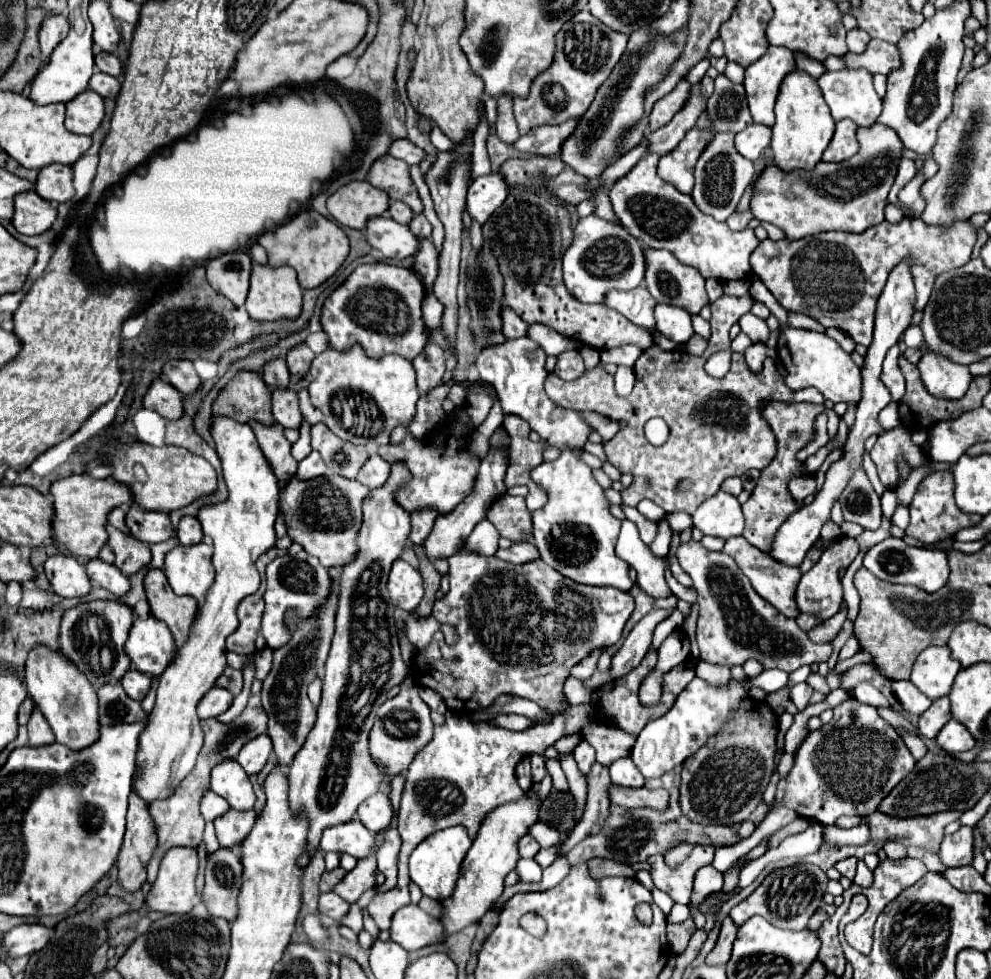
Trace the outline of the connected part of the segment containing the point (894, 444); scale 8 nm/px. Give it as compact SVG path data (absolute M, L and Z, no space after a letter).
M902 425L880 435L870 451L870 456L877 466L881 483L887 488L898 485L898 459L904 457L912 468L929 462L923 448L912 441L911 432Z

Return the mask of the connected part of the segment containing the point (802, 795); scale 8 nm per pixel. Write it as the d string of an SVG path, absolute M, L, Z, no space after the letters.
M854 697L834 707L834 717L830 723L822 725L818 731L810 731L794 755L794 765L790 773L780 779L774 807L790 807L800 817L818 819L824 825L834 825L842 815L868 817L878 809L882 799L916 767L916 759L908 751L902 737L886 723L876 707L864 705Z

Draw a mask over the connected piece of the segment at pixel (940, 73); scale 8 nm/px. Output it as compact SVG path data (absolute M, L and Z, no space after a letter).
M954 1L950 7L936 11L932 19L926 19L918 29L906 33L898 43L900 67L888 75L888 91L884 107L876 119L882 125L892 127L904 147L918 155L930 155L936 143L938 125L952 111L952 93L956 89L956 73L964 55L964 21L970 15L968 1Z

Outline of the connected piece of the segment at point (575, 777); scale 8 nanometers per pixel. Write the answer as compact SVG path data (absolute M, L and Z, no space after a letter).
M572 753L562 755L562 757L560 757L560 763L562 763L562 769L564 769L564 773L566 773L566 779L568 779L570 791L574 793L574 799L578 799L578 811L584 811L586 789L588 789L586 777L580 773L580 769L578 769L578 765L576 765Z

